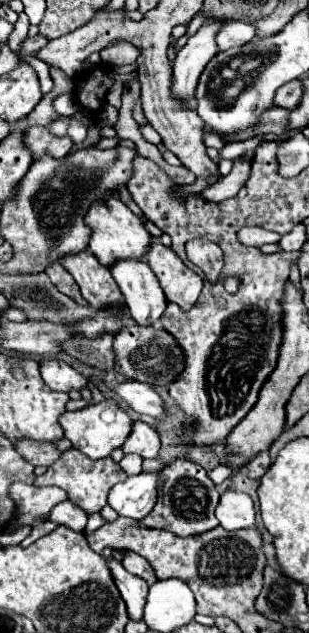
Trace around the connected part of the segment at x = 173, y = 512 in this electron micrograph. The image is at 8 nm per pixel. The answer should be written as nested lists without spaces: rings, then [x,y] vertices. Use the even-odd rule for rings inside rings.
[[[178,456],[176,460],[172,460],[158,472],[158,478],[162,480],[162,486],[160,486],[162,504],[156,504],[154,510],[146,518],[138,520],[140,526],[170,530],[172,534],[182,536],[182,538],[196,536],[218,526],[214,510],[218,506],[220,494],[202,466],[198,466],[194,460],[186,456]]]

